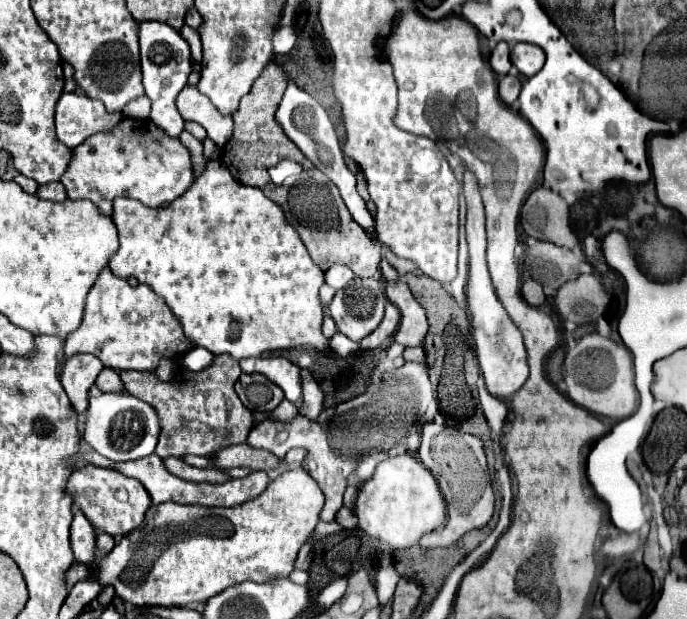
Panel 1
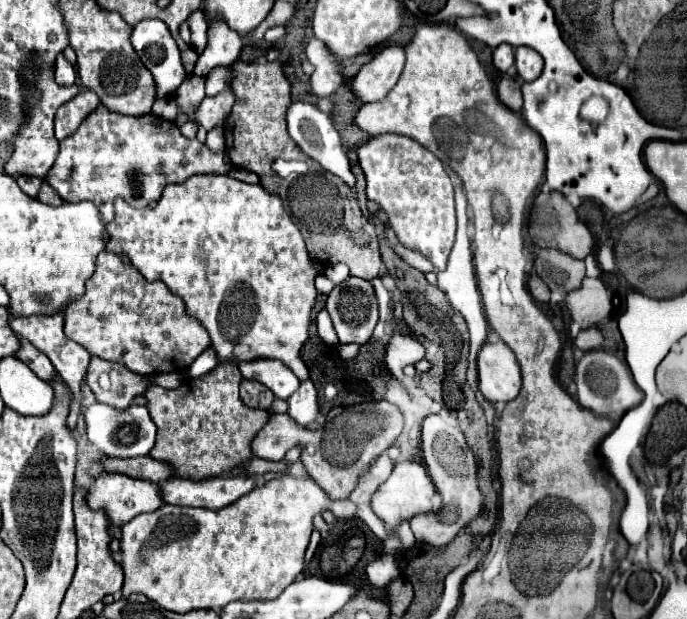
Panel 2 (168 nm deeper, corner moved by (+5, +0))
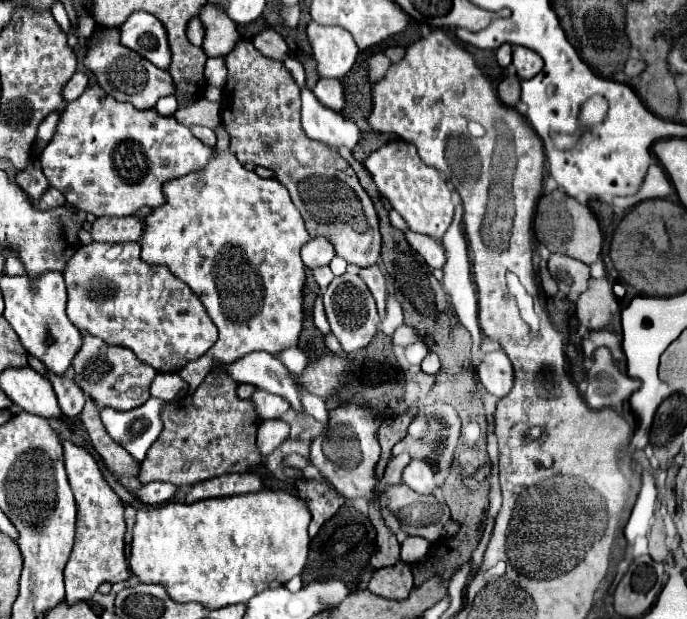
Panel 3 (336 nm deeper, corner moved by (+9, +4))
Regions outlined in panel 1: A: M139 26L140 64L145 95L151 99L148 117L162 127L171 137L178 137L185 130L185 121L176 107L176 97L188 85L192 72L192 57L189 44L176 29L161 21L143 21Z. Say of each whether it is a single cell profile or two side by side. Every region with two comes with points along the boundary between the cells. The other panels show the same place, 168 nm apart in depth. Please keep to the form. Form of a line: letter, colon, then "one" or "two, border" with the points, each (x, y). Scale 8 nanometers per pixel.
A: one

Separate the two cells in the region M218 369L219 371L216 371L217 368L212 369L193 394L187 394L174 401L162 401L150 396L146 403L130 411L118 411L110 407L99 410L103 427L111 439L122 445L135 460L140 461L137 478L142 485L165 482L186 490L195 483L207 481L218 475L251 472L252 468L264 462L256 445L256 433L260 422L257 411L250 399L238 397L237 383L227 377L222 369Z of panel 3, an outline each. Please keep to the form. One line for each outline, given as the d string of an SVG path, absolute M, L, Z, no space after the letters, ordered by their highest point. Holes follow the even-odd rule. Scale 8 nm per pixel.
M214 368L204 378L204 381L196 388L193 394L187 394L182 398L167 402L163 408L163 428L150 446L145 459L140 461L140 469L137 475L142 485L152 482L165 482L186 490L195 483L207 481L210 478L222 474L237 472L239 474L251 472L251 469L264 458L256 445L256 433L258 432L259 417L250 399L240 399L237 395L237 383L234 383L227 374L218 368Z
M150 396L146 403L130 411L110 407L99 410L103 427L114 442L122 445L135 460L145 459L162 428L162 413L167 401Z

